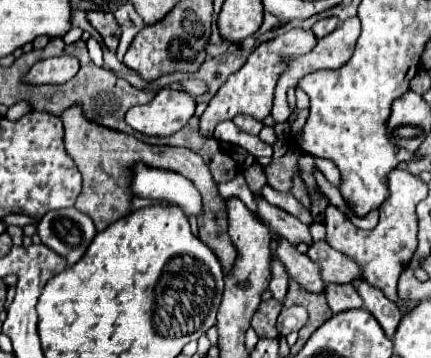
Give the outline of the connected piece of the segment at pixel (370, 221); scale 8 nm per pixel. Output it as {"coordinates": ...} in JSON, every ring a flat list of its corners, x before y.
{"coordinates":[[346,204,346,207,350,214,350,221,359,229,371,230,378,224,379,212,377,209,370,211,364,218,359,218,351,211,350,205]]}

